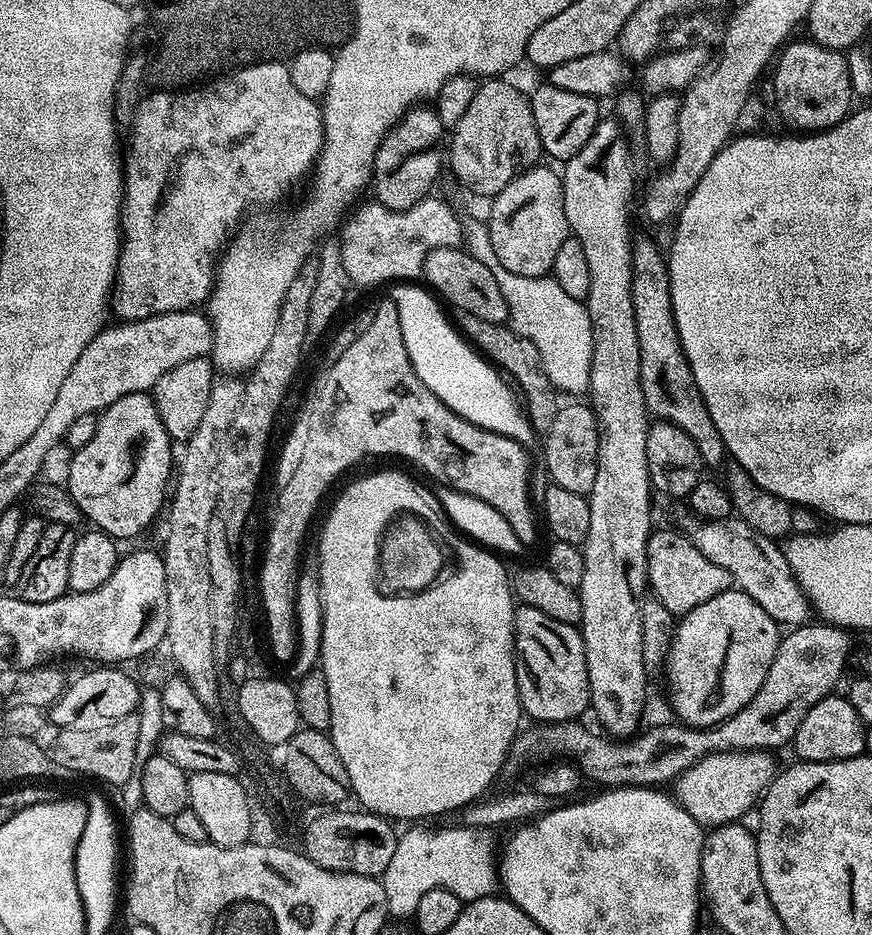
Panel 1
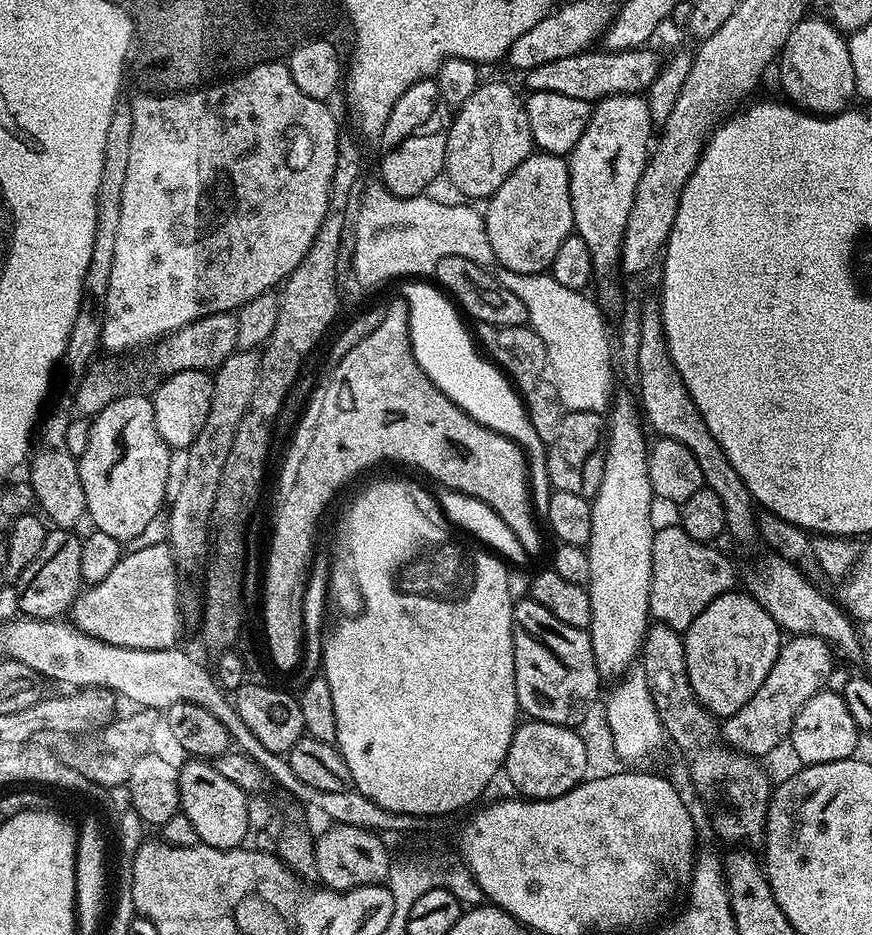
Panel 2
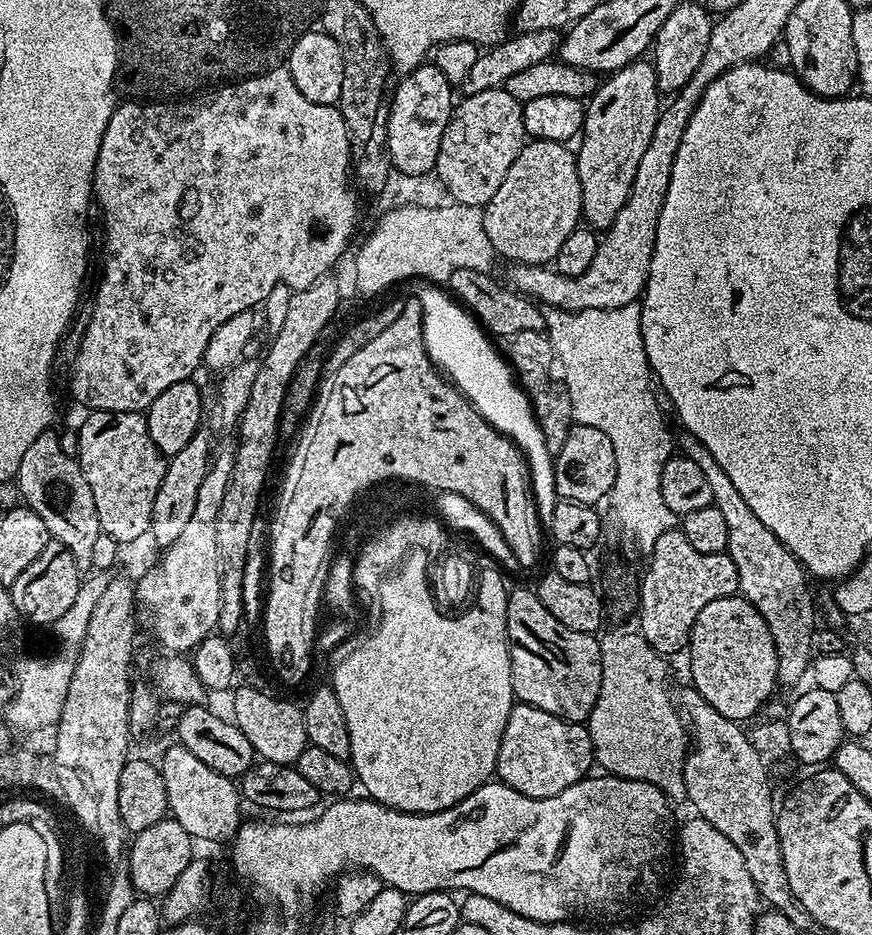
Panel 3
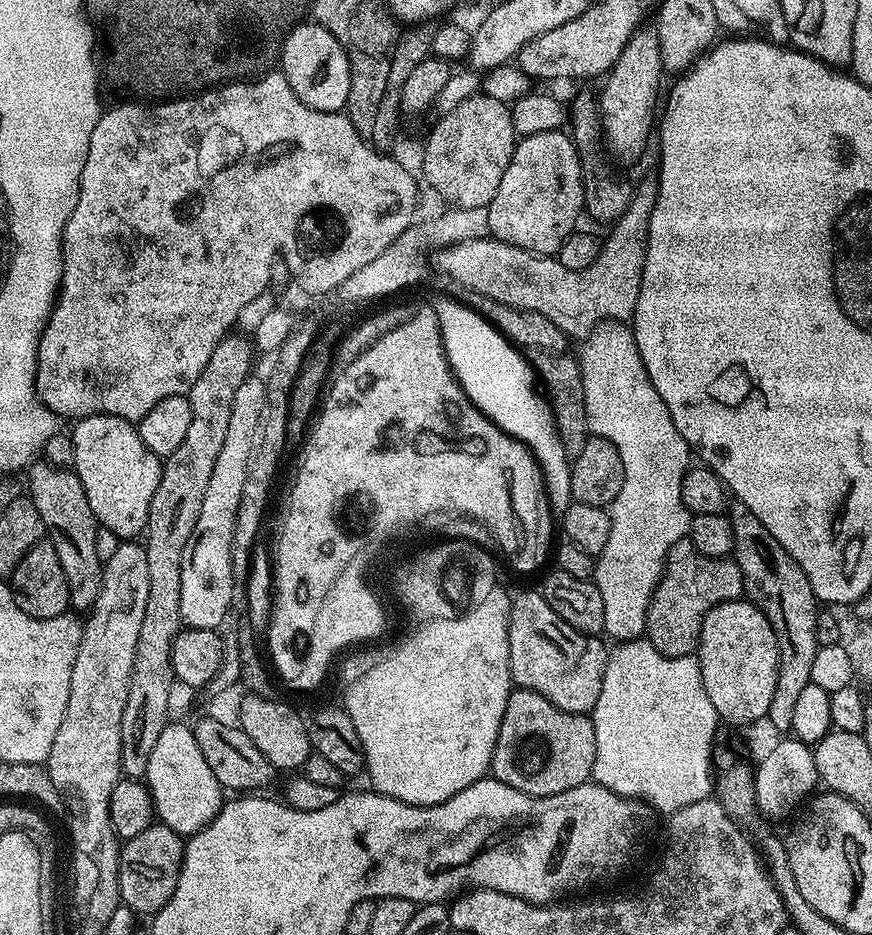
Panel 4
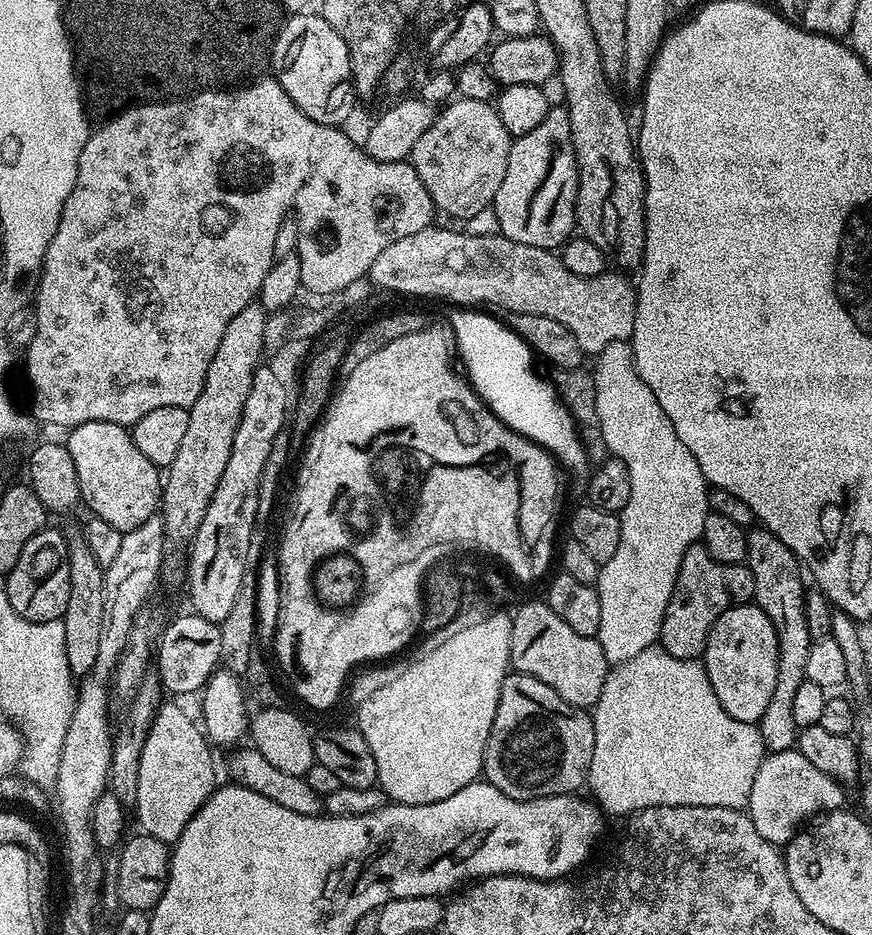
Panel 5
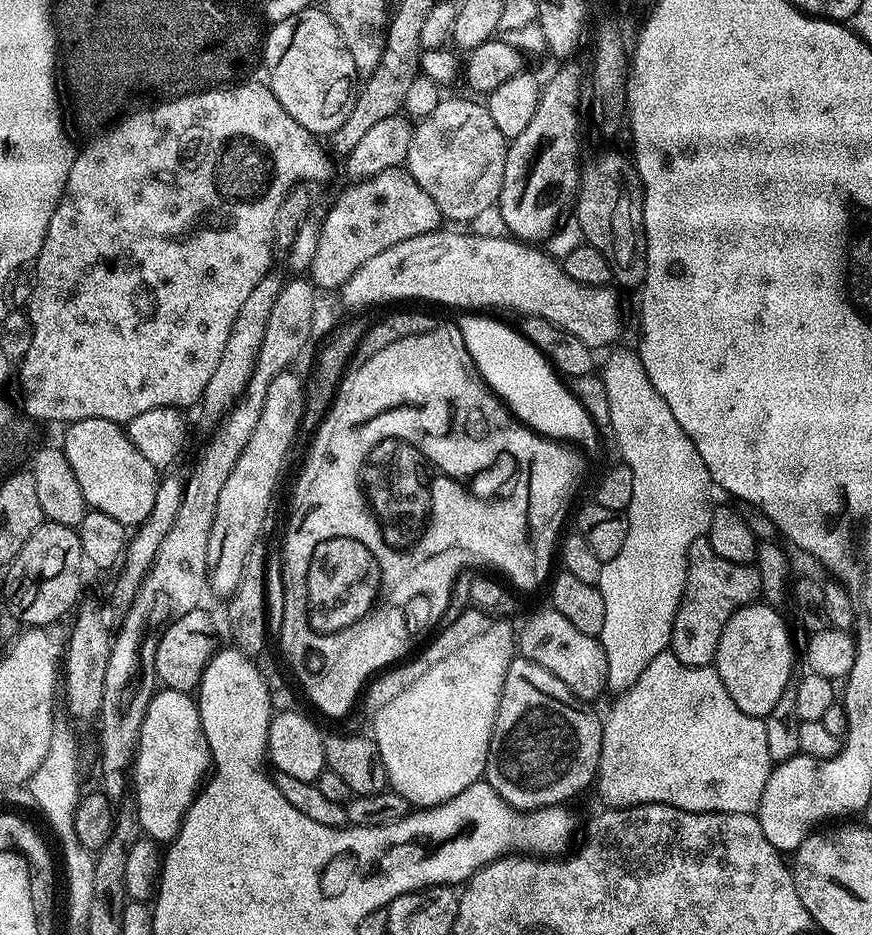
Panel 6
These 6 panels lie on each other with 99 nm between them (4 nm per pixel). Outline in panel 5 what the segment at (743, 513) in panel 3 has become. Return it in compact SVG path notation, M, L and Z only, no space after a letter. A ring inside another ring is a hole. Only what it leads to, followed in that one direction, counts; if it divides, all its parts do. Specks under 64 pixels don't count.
M756 526L748 532L746 538L747 566L754 578L754 603L763 610L766 618L774 626L774 634L778 638L778 678L774 682L774 695L758 727L762 734L762 742L768 752L790 752L797 747L798 729L794 722L794 694L798 686L807 680L806 662L809 661L813 643L810 630L806 626L806 606L804 594L806 585L800 577L802 565L796 555L787 548L773 532L763 526Z

